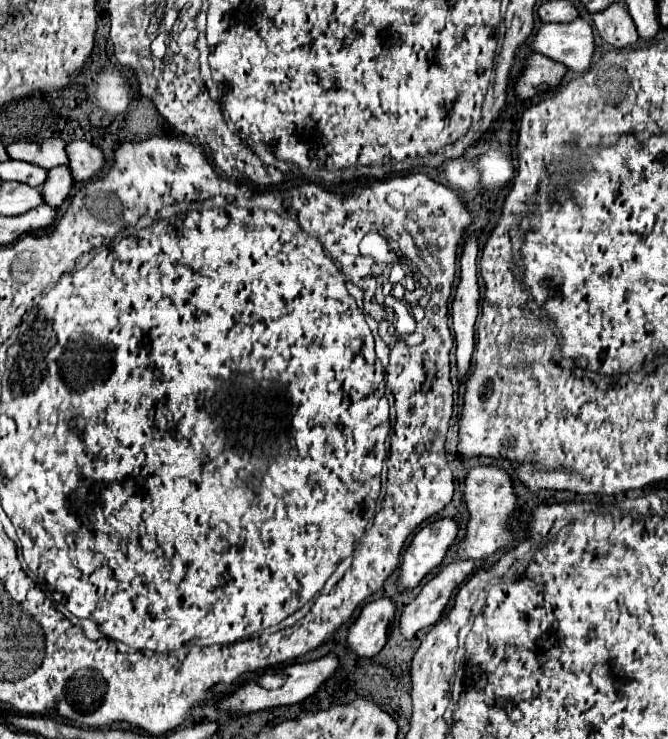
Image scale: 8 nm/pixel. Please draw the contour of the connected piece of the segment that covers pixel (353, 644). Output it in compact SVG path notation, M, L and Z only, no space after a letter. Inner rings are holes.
M381 597L375 603L367 603L361 609L359 619L349 629L347 645L359 657L373 657L387 643L387 637L389 637L393 623L395 623L393 599Z

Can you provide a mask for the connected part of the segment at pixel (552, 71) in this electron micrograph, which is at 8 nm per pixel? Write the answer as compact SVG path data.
M533 53L527 57L525 73L517 81L517 95L519 99L531 99L535 95L545 95L557 89L569 69L545 59L545 55Z

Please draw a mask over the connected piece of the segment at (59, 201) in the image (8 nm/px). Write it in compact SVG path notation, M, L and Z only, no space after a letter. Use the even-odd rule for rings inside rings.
M61 165L61 167L51 169L47 181L41 187L45 203L49 203L51 207L63 205L63 201L71 195L73 185L75 183L73 183L73 177L69 175L69 167L67 165Z

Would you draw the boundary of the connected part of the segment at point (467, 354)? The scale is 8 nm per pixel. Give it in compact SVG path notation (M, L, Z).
M469 239L461 255L461 279L455 289L455 299L451 305L451 319L453 319L453 331L455 331L457 379L463 379L471 367L477 313L479 313L477 241Z

